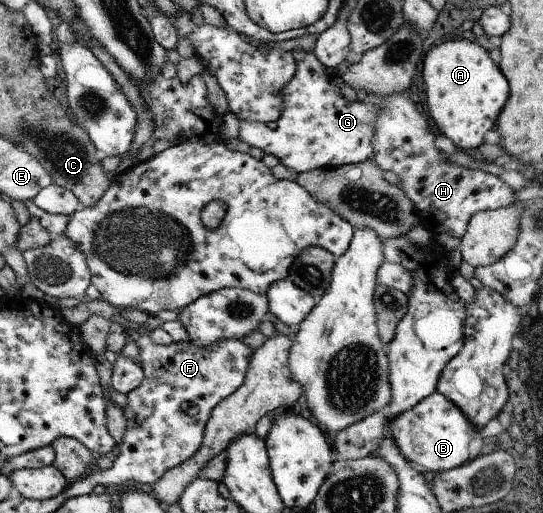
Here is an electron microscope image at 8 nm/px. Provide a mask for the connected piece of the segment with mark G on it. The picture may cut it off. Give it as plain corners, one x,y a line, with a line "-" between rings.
292,51
296,61
296,73
292,81
282,89
284,111
277,121
277,128
272,130
256,121
240,121
240,139
252,148
258,148
266,155
277,157
284,167
297,174
314,169
328,169
338,166
364,163
374,157
374,123
378,121
378,111
360,99
348,101
338,87
332,85
326,67
320,63
313,51

